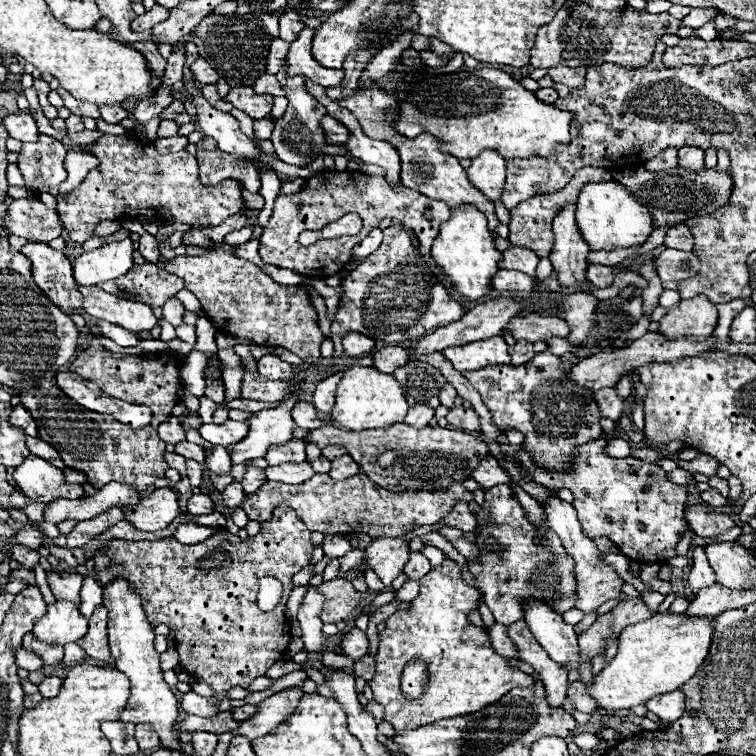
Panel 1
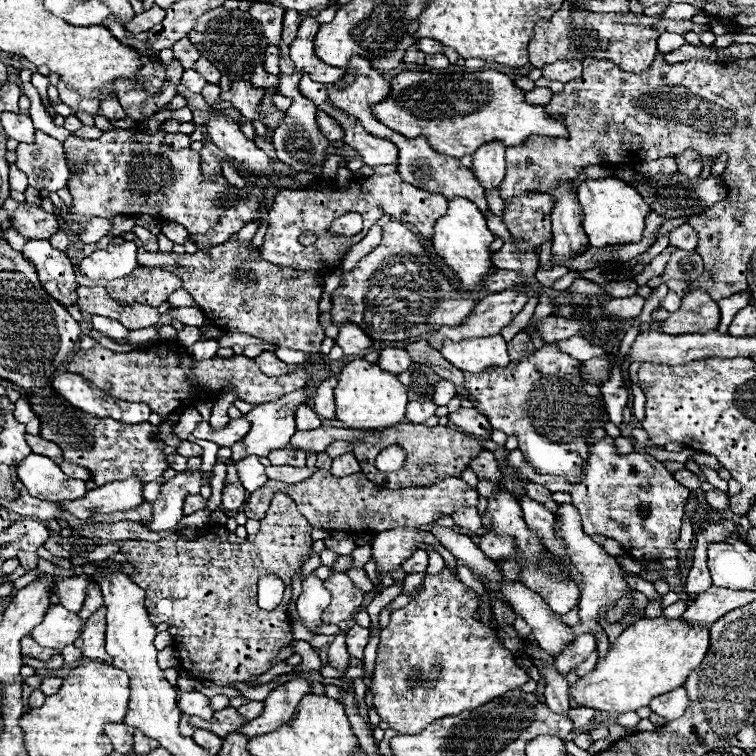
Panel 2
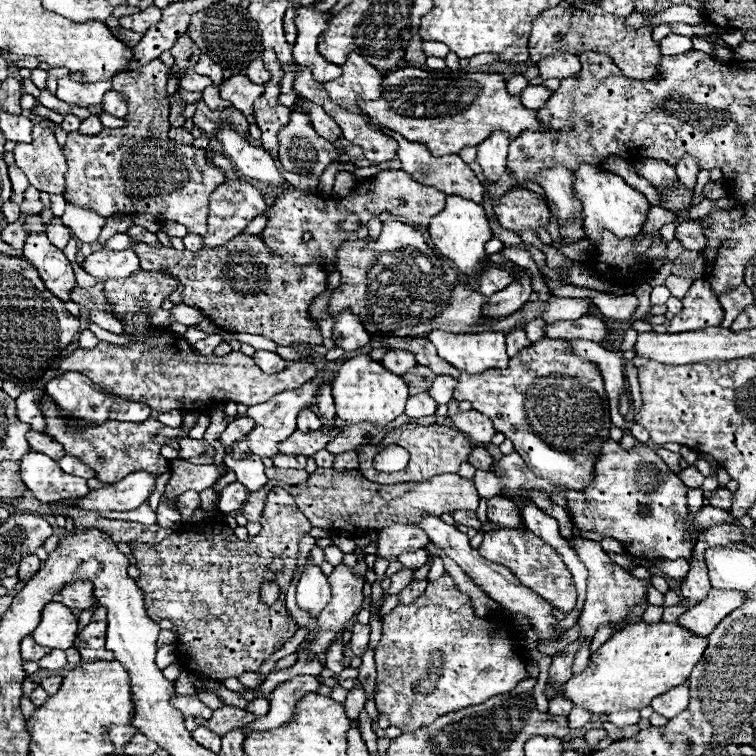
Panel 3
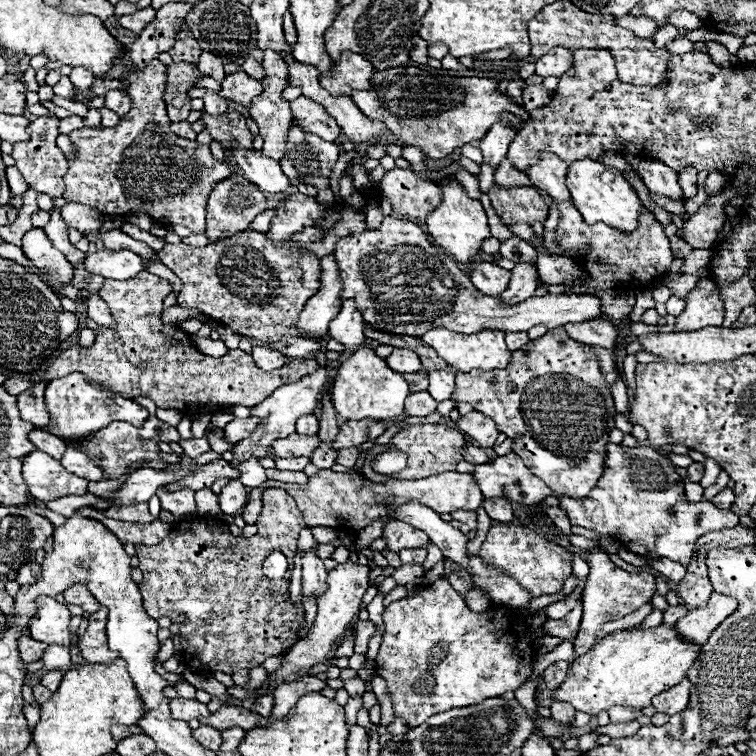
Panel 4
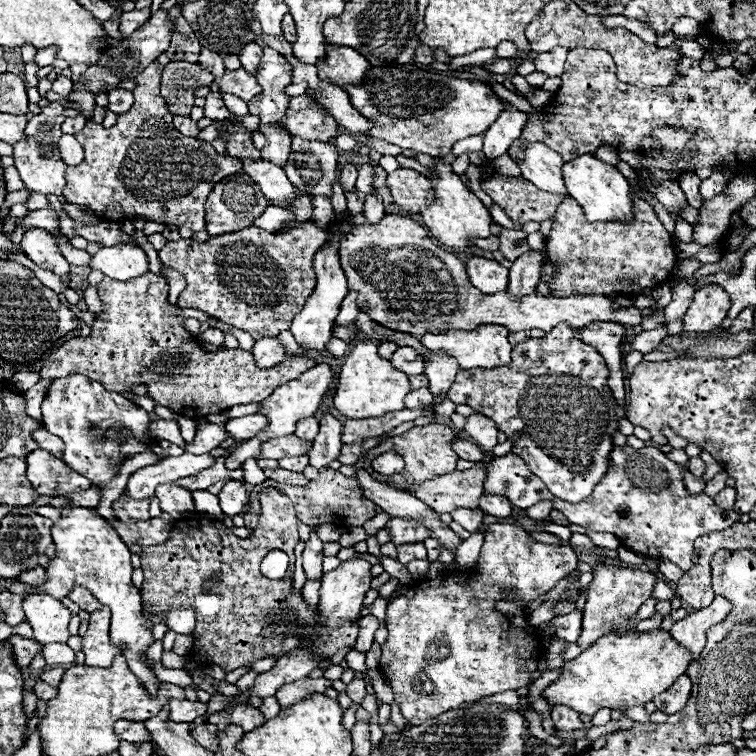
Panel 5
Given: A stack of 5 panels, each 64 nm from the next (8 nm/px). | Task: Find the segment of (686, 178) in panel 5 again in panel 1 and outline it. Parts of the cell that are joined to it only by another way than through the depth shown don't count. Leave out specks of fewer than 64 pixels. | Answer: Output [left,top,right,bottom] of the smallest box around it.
[678,146,704,170]

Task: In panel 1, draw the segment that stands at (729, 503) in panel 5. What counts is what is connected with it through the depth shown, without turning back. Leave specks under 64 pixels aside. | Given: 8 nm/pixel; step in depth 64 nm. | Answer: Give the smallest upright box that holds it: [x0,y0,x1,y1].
[700,488,728,508]

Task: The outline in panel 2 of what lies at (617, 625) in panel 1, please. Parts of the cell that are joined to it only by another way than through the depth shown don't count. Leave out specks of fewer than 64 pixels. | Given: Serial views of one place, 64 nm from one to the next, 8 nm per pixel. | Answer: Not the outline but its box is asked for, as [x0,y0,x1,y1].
[554,634,596,674]

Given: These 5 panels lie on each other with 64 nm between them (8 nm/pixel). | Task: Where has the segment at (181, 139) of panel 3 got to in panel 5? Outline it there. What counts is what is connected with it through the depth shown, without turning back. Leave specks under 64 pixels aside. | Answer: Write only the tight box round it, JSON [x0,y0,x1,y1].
[174,116,198,138]

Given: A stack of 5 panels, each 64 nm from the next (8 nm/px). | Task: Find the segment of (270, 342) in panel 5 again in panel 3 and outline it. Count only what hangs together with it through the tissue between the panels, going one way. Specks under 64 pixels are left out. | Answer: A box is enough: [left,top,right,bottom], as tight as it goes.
[254,350,288,374]

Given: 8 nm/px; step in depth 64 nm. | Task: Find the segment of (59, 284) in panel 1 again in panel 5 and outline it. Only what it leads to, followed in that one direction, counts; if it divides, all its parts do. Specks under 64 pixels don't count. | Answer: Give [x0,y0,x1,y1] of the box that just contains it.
[20,228,70,276]

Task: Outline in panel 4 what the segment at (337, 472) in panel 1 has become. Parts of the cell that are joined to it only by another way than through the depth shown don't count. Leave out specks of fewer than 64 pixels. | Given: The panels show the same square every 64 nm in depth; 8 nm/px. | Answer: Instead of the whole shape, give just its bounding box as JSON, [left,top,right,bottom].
[336,448,360,468]

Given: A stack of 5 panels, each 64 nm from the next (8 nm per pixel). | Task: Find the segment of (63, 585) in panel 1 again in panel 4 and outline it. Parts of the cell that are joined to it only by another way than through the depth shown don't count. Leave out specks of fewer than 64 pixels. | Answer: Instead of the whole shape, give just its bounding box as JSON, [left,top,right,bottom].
[64,584,100,612]

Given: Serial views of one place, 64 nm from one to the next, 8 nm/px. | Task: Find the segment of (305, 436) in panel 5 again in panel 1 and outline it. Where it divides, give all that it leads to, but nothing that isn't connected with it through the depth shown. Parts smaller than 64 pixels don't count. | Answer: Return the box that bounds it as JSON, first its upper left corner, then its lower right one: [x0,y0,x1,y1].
[292,400,324,430]

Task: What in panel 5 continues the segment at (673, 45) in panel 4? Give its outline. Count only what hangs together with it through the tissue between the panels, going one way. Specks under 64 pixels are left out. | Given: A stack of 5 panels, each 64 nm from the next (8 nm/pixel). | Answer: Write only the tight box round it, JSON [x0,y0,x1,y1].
[680,40,704,58]

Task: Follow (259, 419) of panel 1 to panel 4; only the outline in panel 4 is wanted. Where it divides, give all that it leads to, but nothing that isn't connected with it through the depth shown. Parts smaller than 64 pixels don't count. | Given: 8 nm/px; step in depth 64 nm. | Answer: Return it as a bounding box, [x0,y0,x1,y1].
[232,368,328,466]

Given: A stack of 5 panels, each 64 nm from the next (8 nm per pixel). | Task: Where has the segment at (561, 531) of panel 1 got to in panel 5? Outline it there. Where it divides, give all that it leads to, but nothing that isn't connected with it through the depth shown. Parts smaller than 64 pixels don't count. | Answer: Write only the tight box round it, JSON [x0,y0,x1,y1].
[578,562,656,650]

